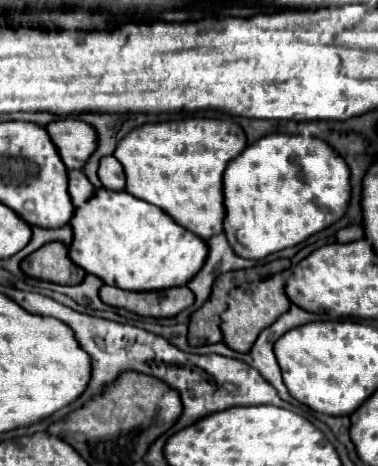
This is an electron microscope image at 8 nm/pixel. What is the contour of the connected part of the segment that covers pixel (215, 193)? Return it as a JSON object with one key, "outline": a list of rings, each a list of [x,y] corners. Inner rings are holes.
{"outline":[[[186,117],[162,123],[146,123],[142,127],[132,129],[126,137],[122,137],[114,149],[114,157],[122,163],[126,175],[126,193],[160,207],[166,215],[170,215],[178,225],[192,231],[202,239],[210,239],[212,235],[222,233],[224,223],[224,195],[222,195],[222,175],[234,157],[242,153],[246,147],[246,135],[242,127],[230,119],[216,117]]]}

